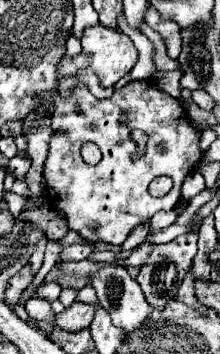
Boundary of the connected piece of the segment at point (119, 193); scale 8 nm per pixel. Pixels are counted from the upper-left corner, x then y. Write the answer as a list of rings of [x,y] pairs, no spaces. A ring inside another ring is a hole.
[[[144,79],[144,81],[130,81],[128,85],[124,85],[122,89],[114,91],[112,97],[108,99],[96,99],[86,83],[76,83],[72,93],[68,97],[60,97],[60,93],[56,93],[56,105],[54,105],[54,115],[52,115],[52,129],[54,135],[50,139],[50,155],[46,161],[46,169],[44,169],[44,177],[48,181],[48,189],[46,189],[46,201],[66,217],[68,227],[72,231],[76,231],[84,241],[90,243],[108,243],[108,245],[122,245],[128,237],[128,233],[142,221],[148,221],[152,215],[156,215],[158,211],[172,211],[178,201],[180,201],[180,185],[184,183],[186,175],[192,173],[198,163],[202,161],[202,151],[200,151],[200,131],[194,131],[186,109],[180,105],[180,101],[176,101],[174,97],[170,97],[168,93],[164,93],[162,89],[158,89],[154,85],[152,79]],[[74,107],[80,107],[82,111],[76,113]],[[134,129],[142,129],[148,135],[148,143],[146,143],[146,153],[132,161],[130,155],[136,153],[136,141],[132,139],[132,131]],[[84,143],[96,143],[102,151],[102,161],[92,167],[86,165],[80,149]],[[158,145],[166,145],[166,151],[160,153]],[[166,175],[174,181],[174,187],[170,189],[168,195],[154,199],[148,193],[148,185],[152,179]],[[90,223],[98,223],[98,231],[88,229]]]

